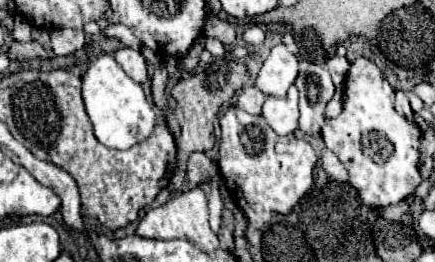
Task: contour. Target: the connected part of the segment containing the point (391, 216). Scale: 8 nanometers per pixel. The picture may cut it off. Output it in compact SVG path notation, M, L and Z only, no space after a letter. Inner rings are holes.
M406 198L394 206L386 206L386 208L382 208L382 218L390 220L390 222L398 222L402 218L402 214L410 210L410 204L412 204L412 198Z

